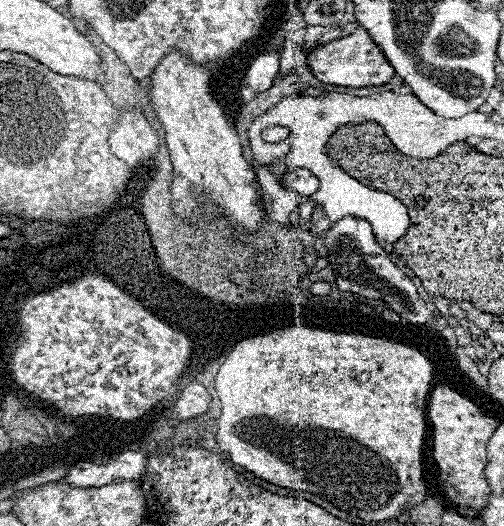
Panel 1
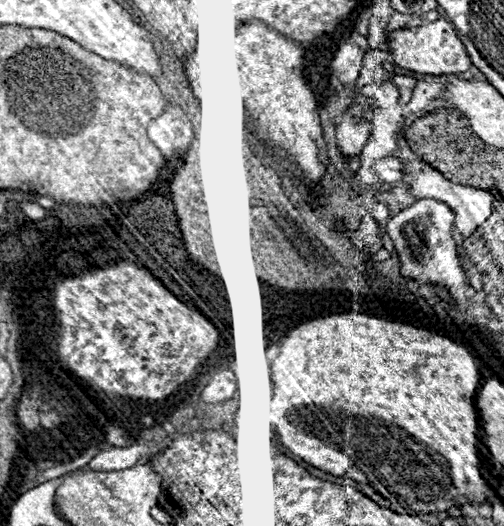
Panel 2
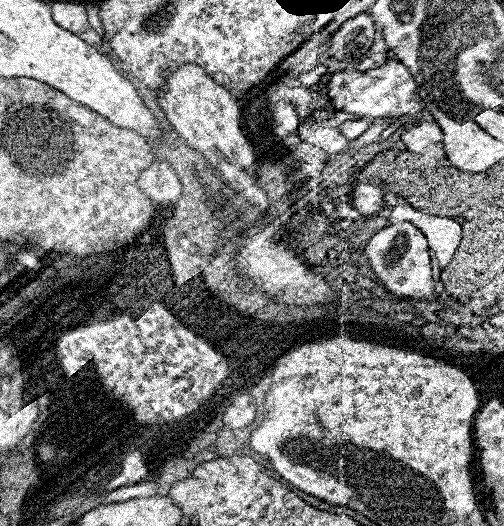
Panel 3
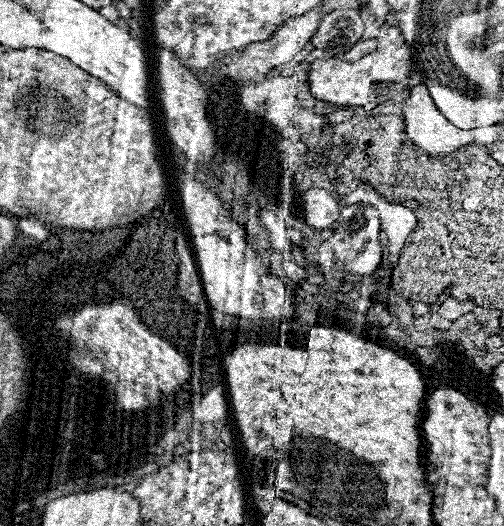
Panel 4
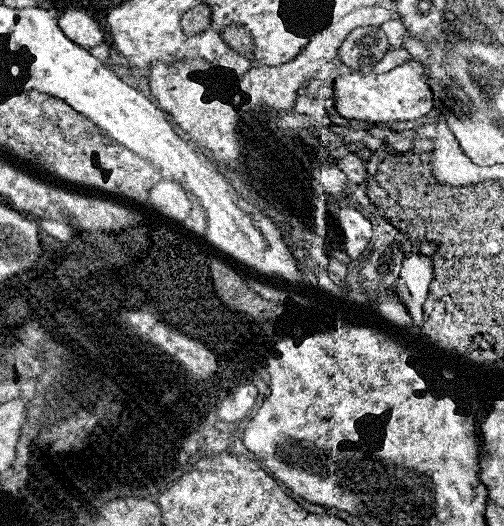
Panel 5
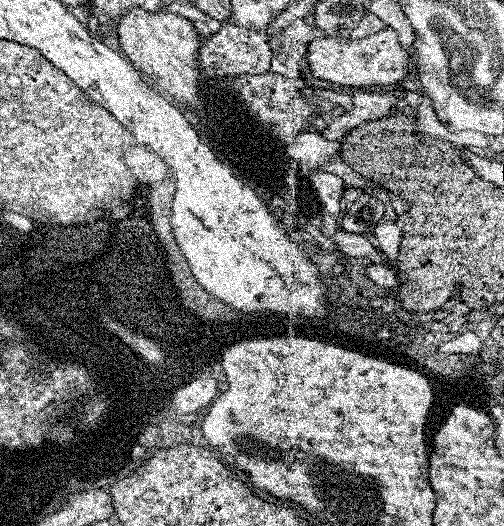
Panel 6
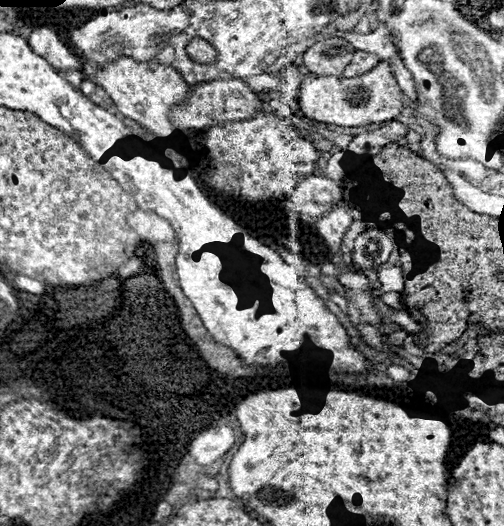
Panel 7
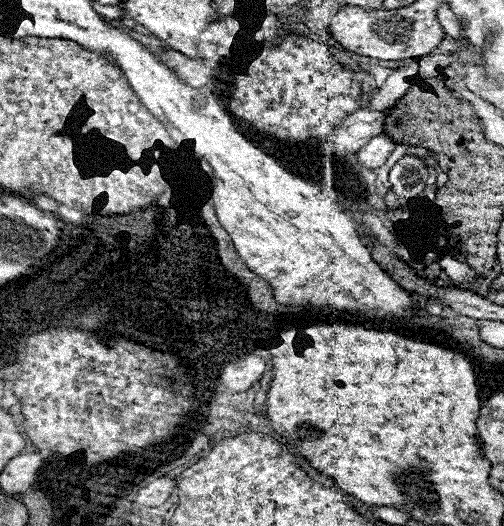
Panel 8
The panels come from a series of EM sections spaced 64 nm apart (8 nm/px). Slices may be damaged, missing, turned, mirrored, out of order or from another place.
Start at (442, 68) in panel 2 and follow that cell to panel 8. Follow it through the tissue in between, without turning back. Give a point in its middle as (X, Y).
(414, 31)

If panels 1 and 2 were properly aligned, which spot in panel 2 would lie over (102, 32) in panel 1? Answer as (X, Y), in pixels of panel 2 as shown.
(147, 14)

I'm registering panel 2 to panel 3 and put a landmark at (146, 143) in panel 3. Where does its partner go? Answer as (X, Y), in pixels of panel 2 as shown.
(163, 96)

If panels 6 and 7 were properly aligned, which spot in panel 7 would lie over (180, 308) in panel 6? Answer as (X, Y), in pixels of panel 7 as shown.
(190, 360)

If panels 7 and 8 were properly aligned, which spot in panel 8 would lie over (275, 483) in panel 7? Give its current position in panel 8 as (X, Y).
(307, 416)

